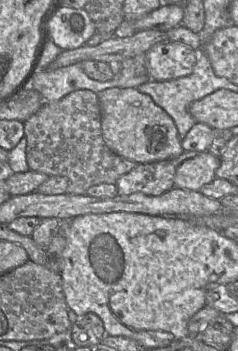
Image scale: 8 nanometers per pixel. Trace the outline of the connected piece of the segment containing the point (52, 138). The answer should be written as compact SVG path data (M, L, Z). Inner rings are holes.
M76 90L58 101L44 103L23 125L26 138L26 162L29 169L48 176L67 177L69 180L67 194L86 195L91 186L103 183L115 184L120 176L127 174L137 165L136 162L115 154L105 144L98 96L90 90Z

